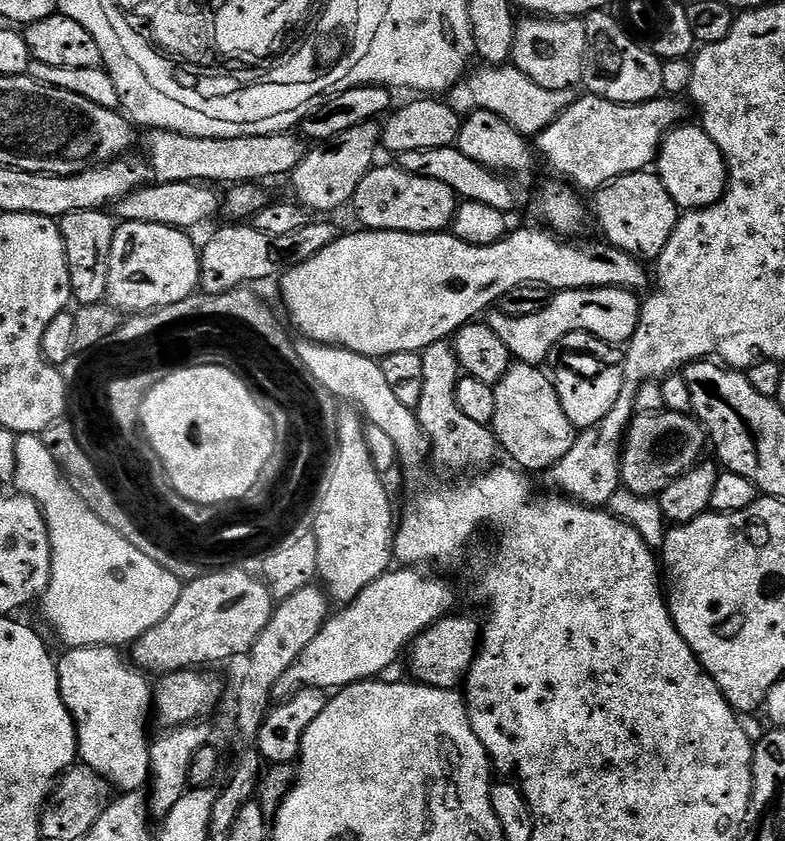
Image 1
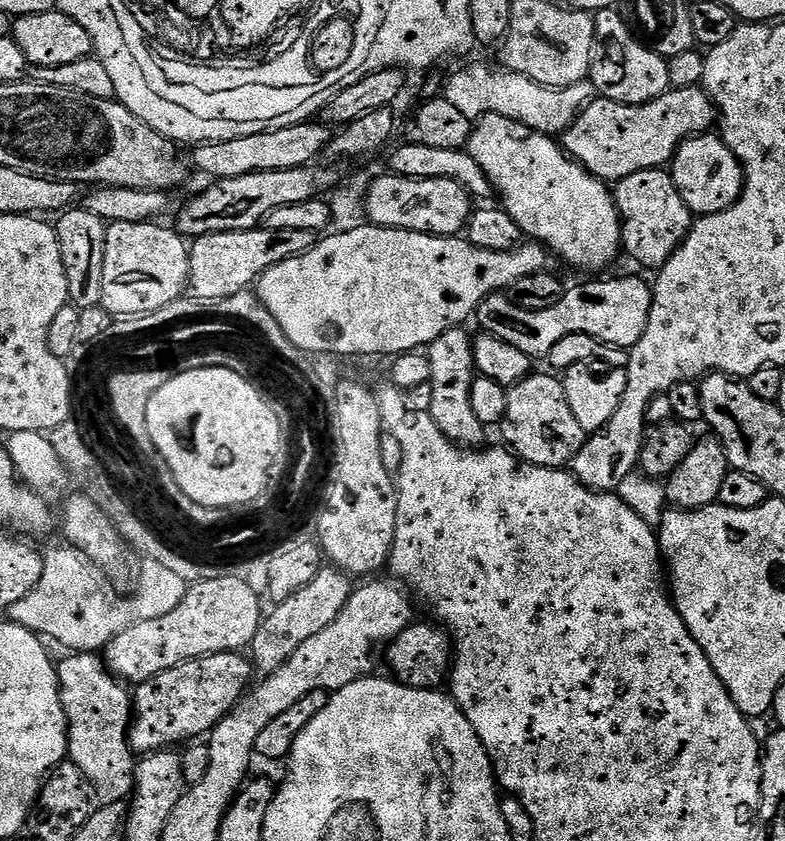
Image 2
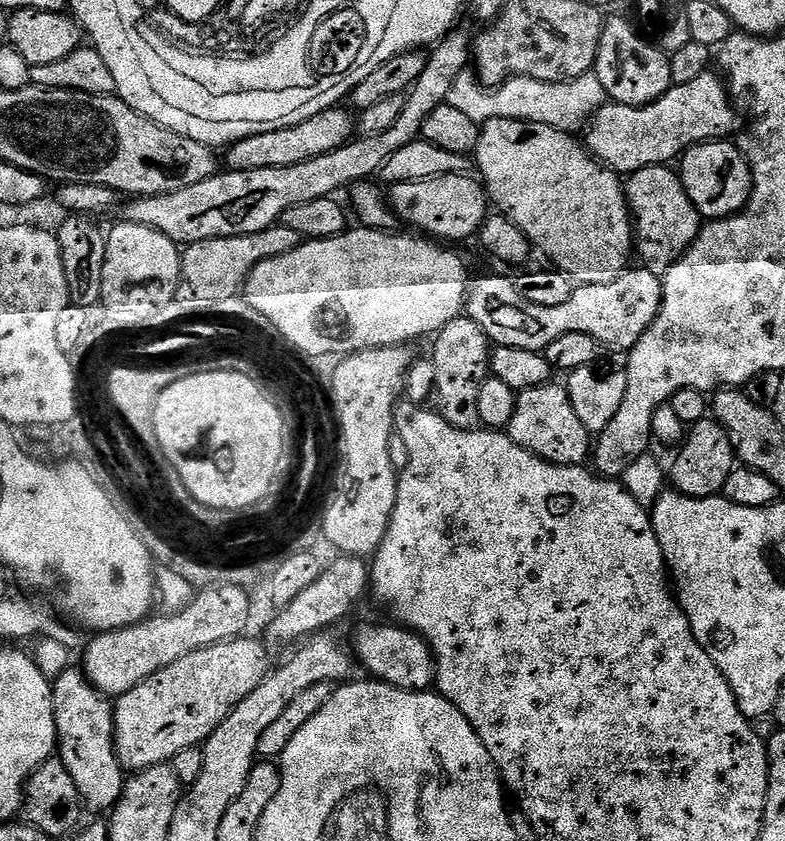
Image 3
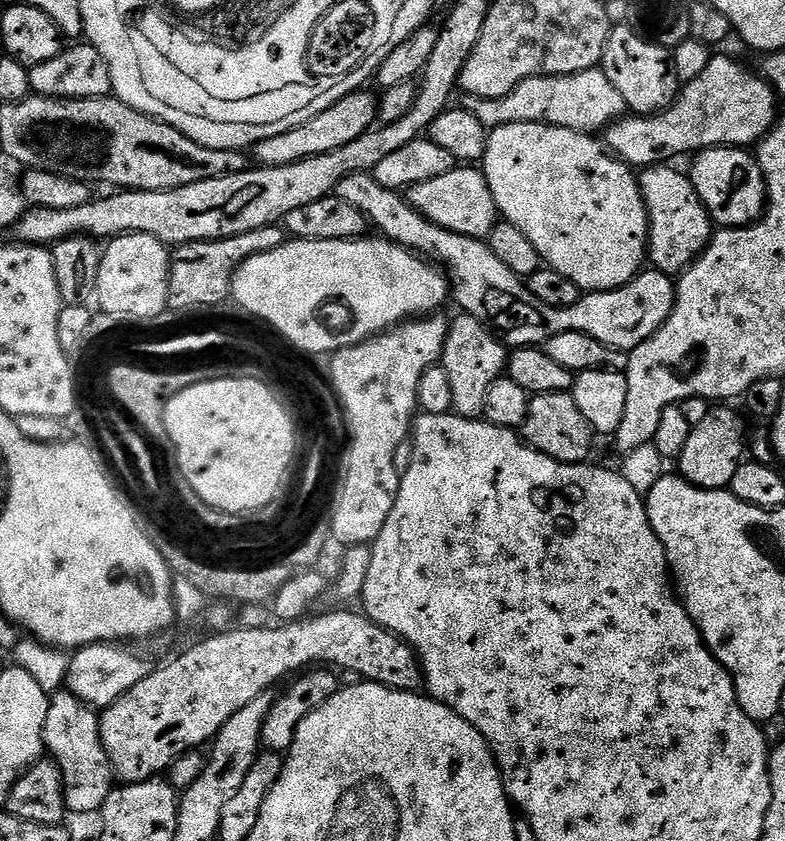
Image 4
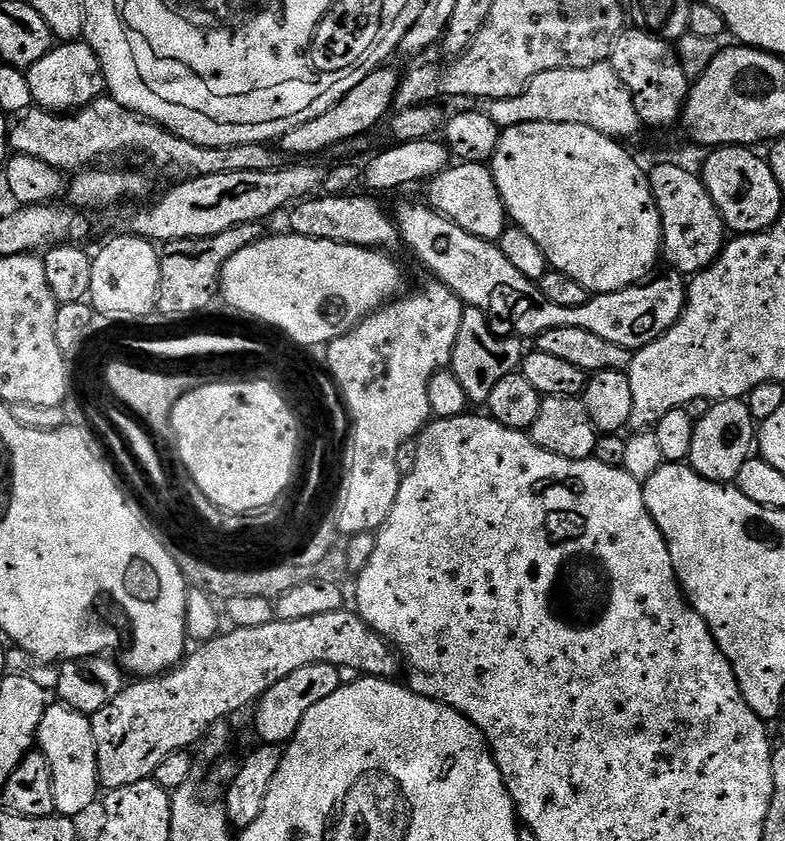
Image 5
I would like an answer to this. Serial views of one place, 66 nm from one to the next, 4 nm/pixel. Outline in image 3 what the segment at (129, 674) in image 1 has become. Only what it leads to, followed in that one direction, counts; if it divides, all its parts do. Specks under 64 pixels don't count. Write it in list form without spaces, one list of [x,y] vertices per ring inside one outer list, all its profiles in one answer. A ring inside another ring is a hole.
[[[79,667],[68,668],[57,680],[51,681],[52,701],[56,711],[56,739],[58,741],[58,758],[70,770],[80,790],[83,807],[92,812],[107,813],[120,800],[120,795],[126,783],[126,769],[120,765],[116,756],[116,709],[113,701],[104,693],[98,691]]]

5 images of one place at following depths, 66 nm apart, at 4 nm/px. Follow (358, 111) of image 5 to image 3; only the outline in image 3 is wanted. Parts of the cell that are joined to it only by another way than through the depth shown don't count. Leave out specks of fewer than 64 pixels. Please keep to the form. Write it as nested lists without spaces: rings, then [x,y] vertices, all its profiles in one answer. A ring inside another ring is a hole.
[[[344,106],[327,108],[314,114],[314,118],[306,118],[306,122],[298,122],[282,130],[270,130],[266,134],[254,134],[250,138],[227,145],[227,167],[233,172],[281,168],[306,162],[310,158],[318,158],[322,154],[330,154],[330,150],[338,150],[343,144],[353,139],[358,128],[357,121],[354,116],[351,116],[353,113],[347,107],[345,108]]]

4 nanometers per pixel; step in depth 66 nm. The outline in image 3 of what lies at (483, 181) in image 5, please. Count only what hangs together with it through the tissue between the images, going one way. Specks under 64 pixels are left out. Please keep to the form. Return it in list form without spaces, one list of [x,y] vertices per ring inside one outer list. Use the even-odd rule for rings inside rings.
[[[468,175],[439,176],[391,185],[386,192],[388,202],[397,217],[403,223],[405,220],[412,227],[409,229],[417,233],[427,234],[440,242],[468,240],[471,236],[473,239],[484,225],[484,219],[490,215],[490,201],[483,183],[475,175]]]

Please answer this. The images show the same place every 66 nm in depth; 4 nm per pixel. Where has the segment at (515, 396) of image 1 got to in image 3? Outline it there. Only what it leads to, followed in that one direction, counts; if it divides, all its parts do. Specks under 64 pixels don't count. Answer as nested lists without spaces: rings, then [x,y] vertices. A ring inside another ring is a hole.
[[[549,382],[542,386],[534,386],[530,390],[519,393],[516,397],[514,408],[514,418],[510,418],[506,429],[508,436],[518,446],[533,452],[538,458],[542,458],[551,464],[571,464],[580,466],[585,463],[584,459],[589,459],[594,448],[594,436],[582,426],[582,421],[578,419],[578,413],[574,410],[574,402],[570,402],[570,394],[563,383]]]

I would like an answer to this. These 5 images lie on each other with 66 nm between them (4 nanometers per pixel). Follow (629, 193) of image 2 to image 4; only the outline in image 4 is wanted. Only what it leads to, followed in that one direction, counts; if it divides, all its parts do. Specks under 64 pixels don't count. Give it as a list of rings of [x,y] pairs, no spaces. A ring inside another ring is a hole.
[[[654,164],[639,173],[640,193],[646,202],[648,211],[648,254],[651,267],[658,272],[664,272],[673,278],[679,277],[700,255],[714,235],[714,221],[708,215],[706,206],[698,198],[692,185],[691,175],[679,172],[668,164]]]

